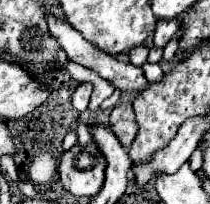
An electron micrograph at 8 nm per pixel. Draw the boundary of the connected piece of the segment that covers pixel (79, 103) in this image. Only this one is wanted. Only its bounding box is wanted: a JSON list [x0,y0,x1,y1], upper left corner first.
[73,82,93,112]

